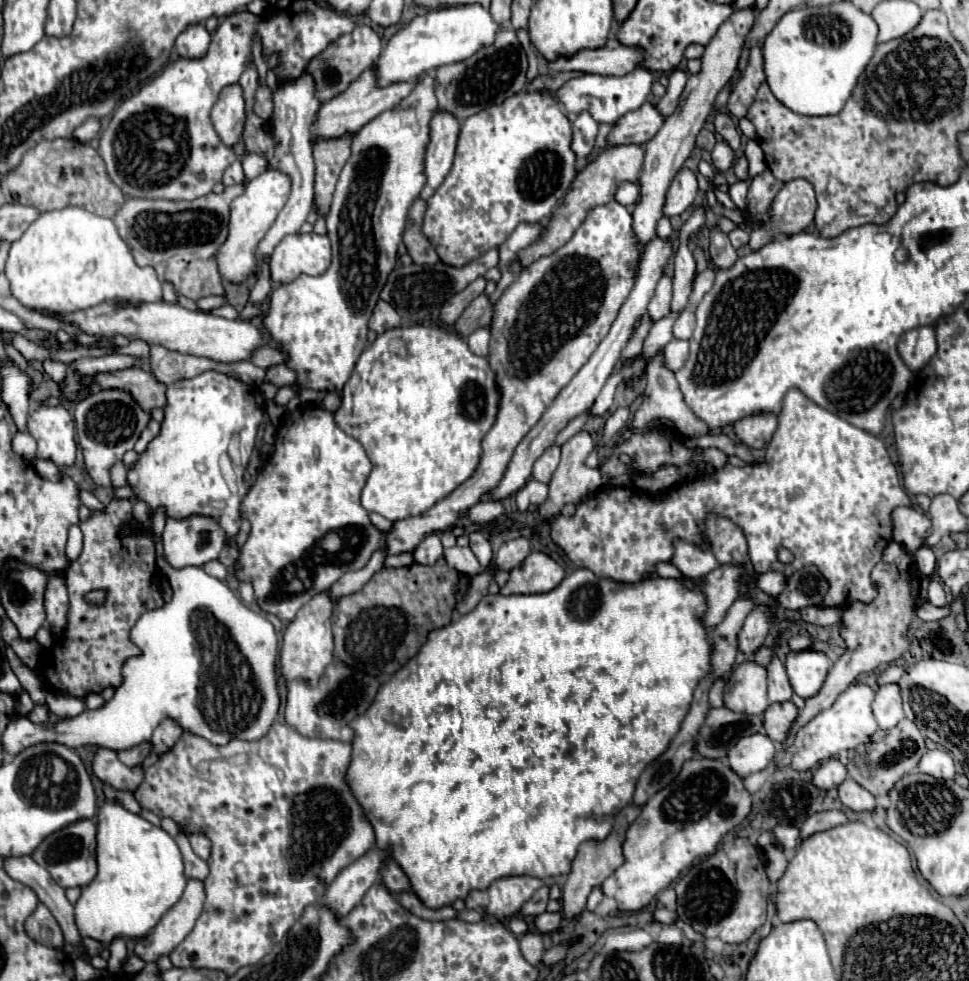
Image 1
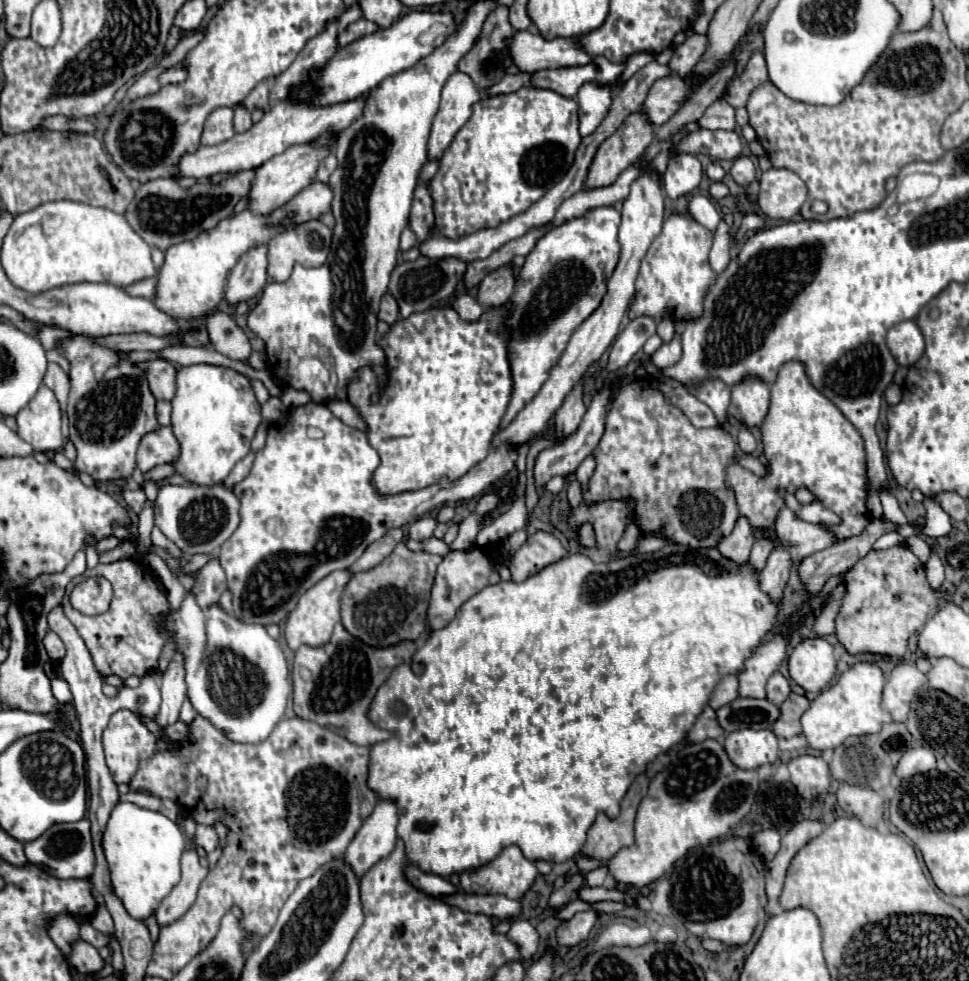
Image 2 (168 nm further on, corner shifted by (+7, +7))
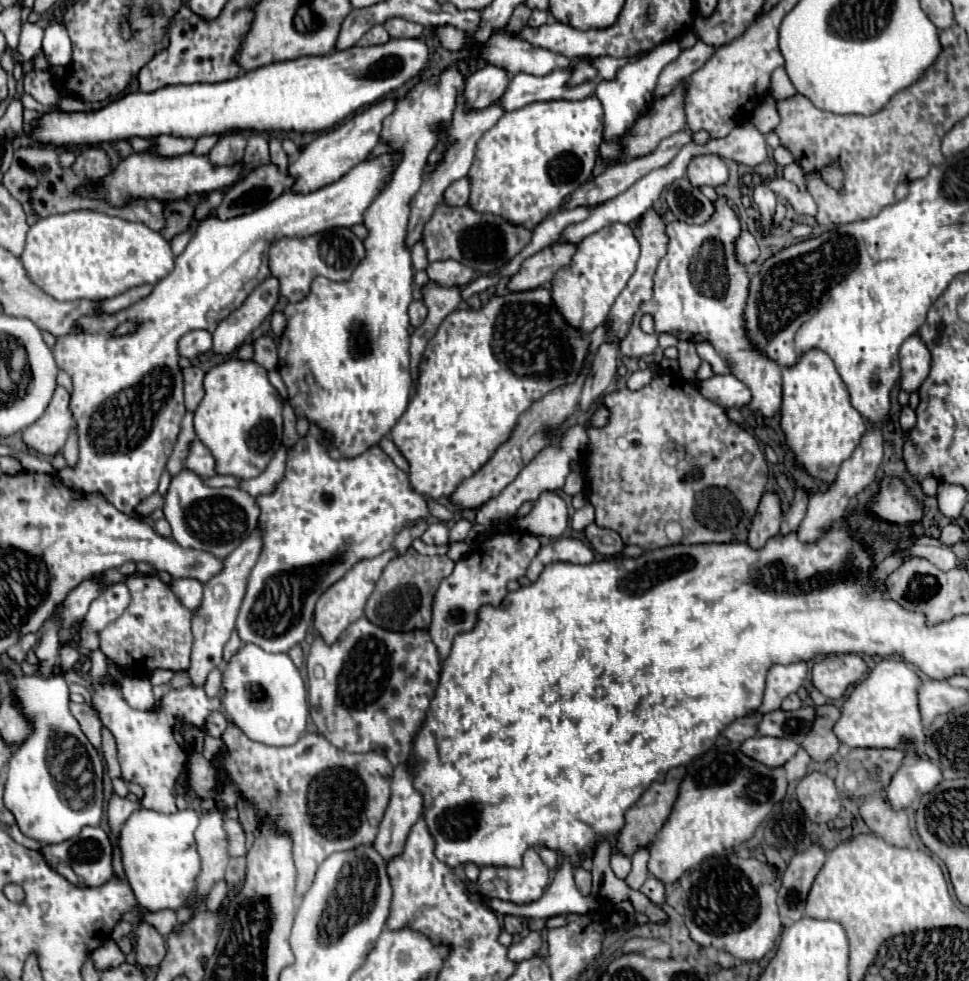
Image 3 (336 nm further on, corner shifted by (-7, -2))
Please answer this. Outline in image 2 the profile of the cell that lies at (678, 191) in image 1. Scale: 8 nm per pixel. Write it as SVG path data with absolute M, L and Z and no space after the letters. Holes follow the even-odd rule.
M688 153L676 155L674 159L670 159L668 169L662 177L666 197L678 199L678 197L688 195L690 191L694 191L700 185L700 179L702 179L700 161Z

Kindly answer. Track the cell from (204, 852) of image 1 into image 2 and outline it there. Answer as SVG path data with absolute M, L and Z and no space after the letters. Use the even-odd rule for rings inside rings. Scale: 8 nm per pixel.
M198 825L196 827L196 845L202 847L206 853L212 853L218 845L218 835L212 827L208 825Z

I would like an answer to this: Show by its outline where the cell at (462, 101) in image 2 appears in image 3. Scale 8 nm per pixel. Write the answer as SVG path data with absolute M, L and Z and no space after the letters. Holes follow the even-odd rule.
M484 66L484 68L476 70L466 80L466 88L464 88L468 106L472 106L472 108L490 106L494 100L498 100L504 94L508 82L510 82L508 74L502 68Z

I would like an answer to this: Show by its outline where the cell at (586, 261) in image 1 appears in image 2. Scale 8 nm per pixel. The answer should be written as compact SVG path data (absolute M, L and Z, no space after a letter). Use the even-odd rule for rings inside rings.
M614 207L590 209L584 217L572 219L548 231L544 237L536 241L532 253L526 255L520 275L516 279L514 293L508 299L510 311L504 323L508 331L508 361L510 361L514 389L498 431L506 429L514 421L514 417L524 409L524 405L532 401L532 397L540 391L540 387L548 379L550 369L556 365L556 361L564 353L572 333L600 307L600 301L604 299L604 293L606 293L606 283L618 263L618 253L620 253L618 239L616 239L618 225L620 225L620 213Z

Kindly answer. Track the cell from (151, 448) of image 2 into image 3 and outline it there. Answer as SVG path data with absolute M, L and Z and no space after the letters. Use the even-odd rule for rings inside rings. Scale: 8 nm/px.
M196 440L190 446L190 452L186 456L186 464L184 466L190 468L190 470L194 470L196 474L200 474L204 478L216 476L216 460L214 460L212 452L200 440Z

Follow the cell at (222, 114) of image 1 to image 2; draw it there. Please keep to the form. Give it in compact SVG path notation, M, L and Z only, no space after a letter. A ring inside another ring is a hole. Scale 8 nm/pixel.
M232 107L214 109L214 111L208 115L208 121L204 123L202 145L218 145L220 141L230 139L230 137L234 135L232 117L234 117Z

